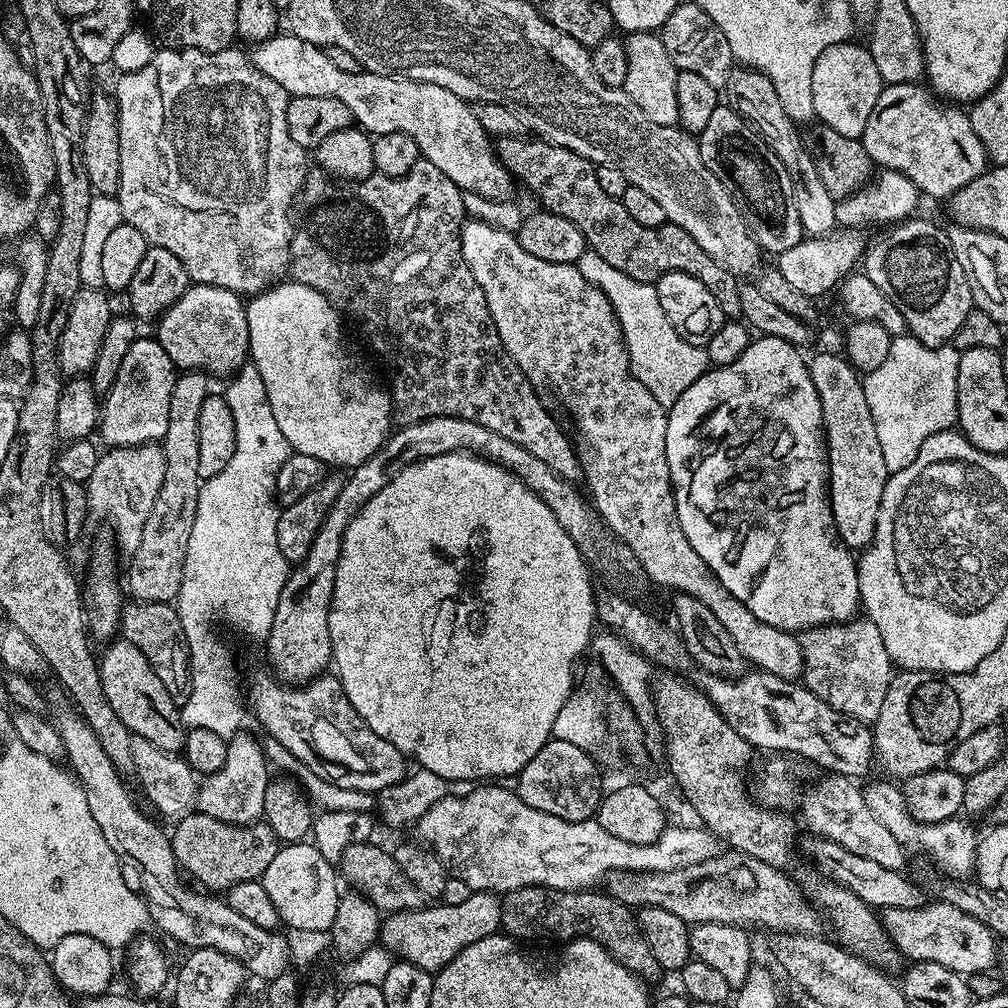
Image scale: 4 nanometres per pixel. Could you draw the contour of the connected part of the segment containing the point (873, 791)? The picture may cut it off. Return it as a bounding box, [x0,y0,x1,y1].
[862,779,978,882]

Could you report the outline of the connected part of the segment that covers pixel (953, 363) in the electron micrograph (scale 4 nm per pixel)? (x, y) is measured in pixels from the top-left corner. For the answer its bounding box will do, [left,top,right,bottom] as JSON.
[863,334,960,473]

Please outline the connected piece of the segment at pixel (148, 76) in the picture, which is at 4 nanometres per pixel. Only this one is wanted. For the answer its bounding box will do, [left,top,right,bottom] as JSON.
[114,46,306,298]

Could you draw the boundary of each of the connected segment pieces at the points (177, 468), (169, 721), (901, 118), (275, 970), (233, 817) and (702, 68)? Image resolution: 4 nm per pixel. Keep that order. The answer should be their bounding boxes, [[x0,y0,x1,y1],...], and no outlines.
[[126,370,210,604],[98,638,186,753],[862,82,990,197],[54,708,290,982],[195,734,270,824],[658,2,734,90]]

